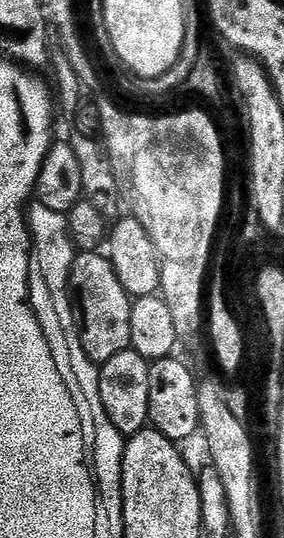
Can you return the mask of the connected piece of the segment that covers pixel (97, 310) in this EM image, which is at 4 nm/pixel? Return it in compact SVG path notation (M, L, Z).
M80 250L74 258L70 291L75 296L74 324L82 349L97 366L110 362L114 354L129 351L130 310L133 297L118 282L111 259L100 250Z

